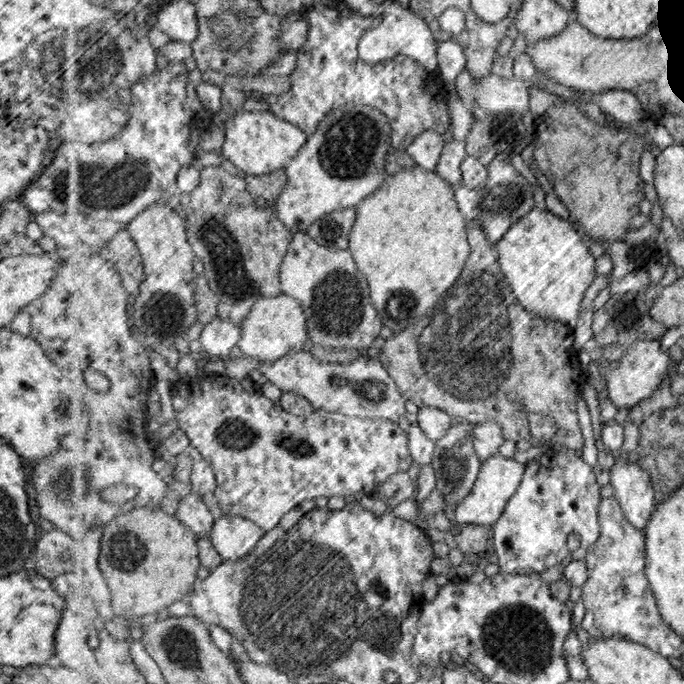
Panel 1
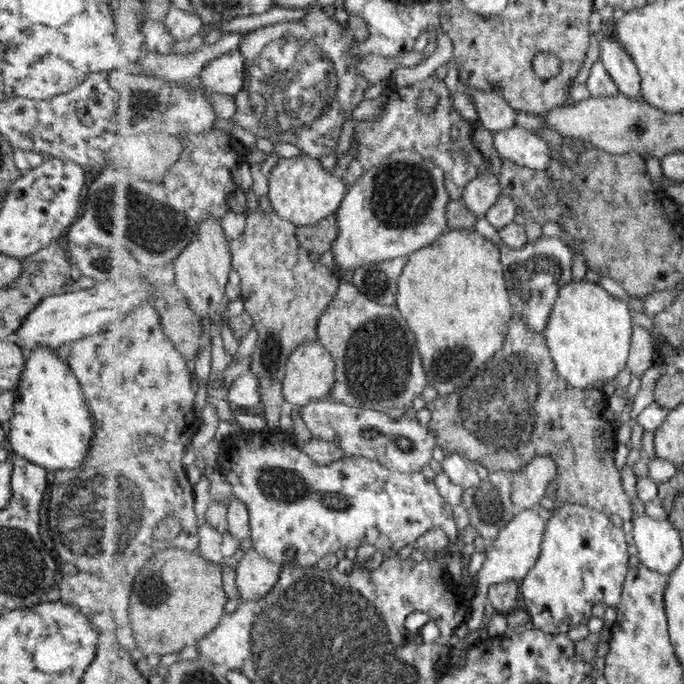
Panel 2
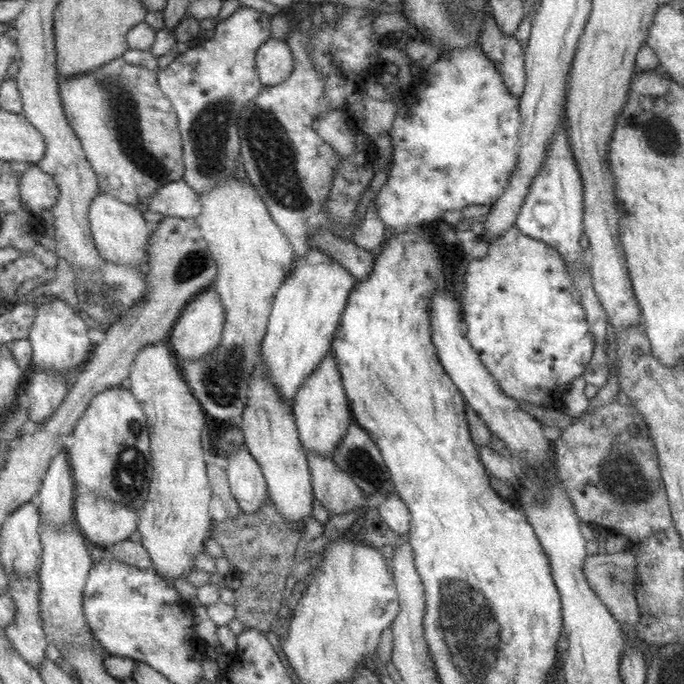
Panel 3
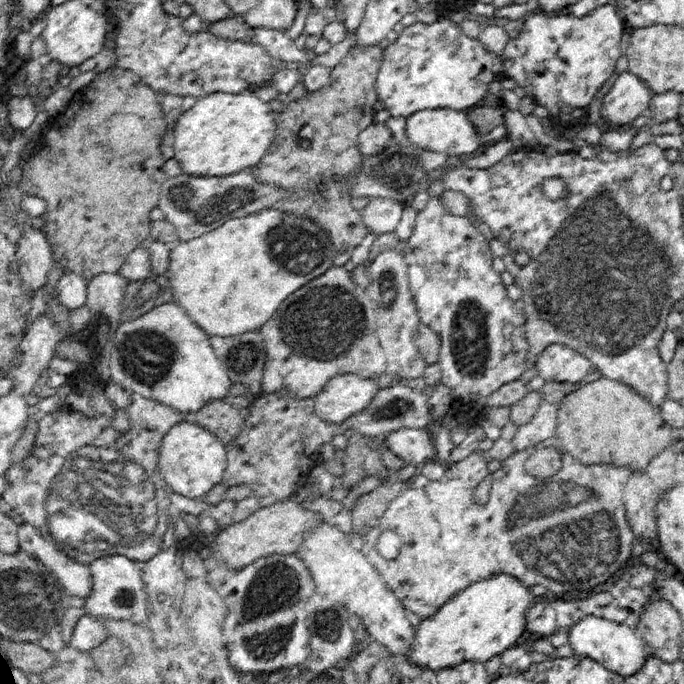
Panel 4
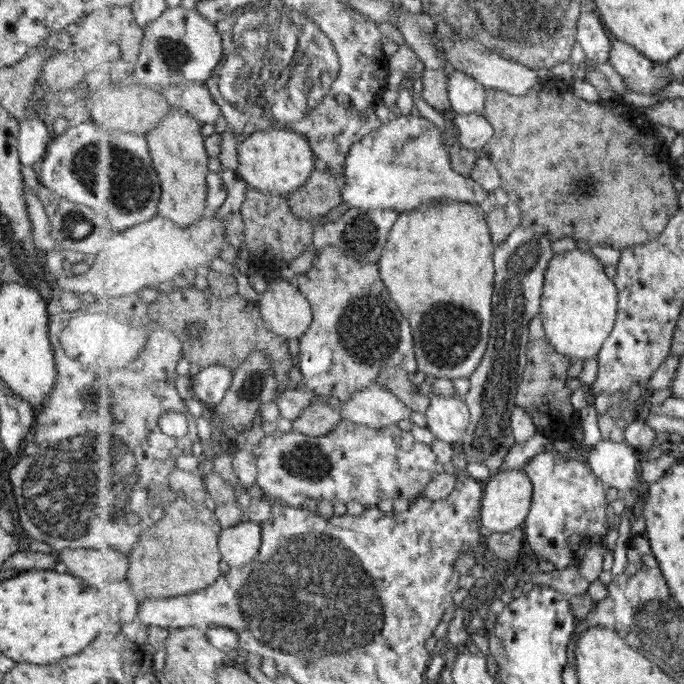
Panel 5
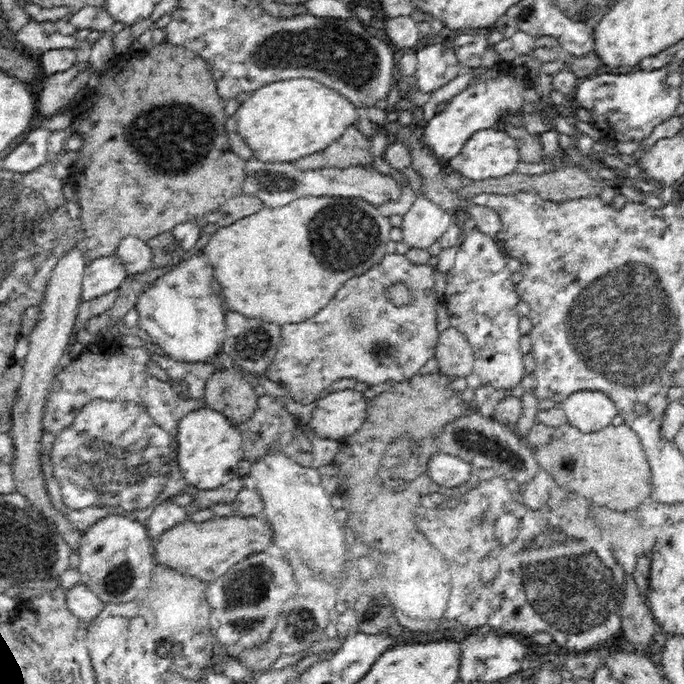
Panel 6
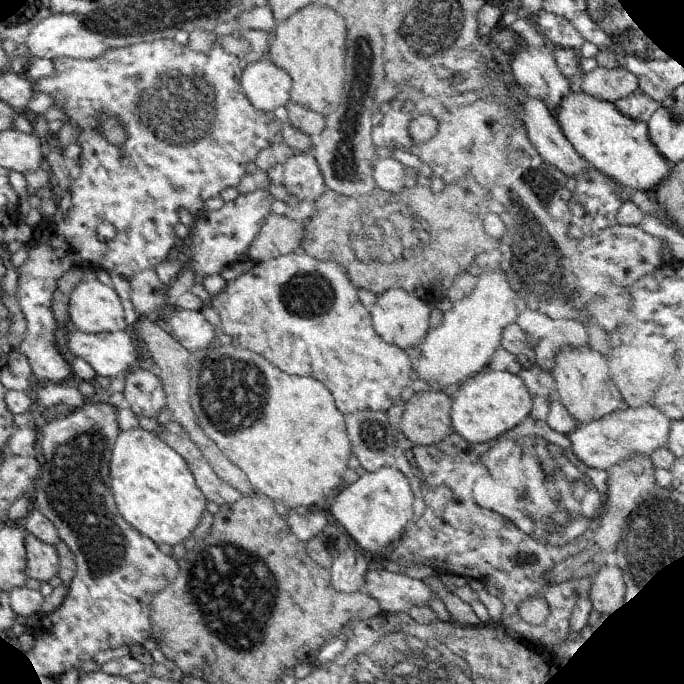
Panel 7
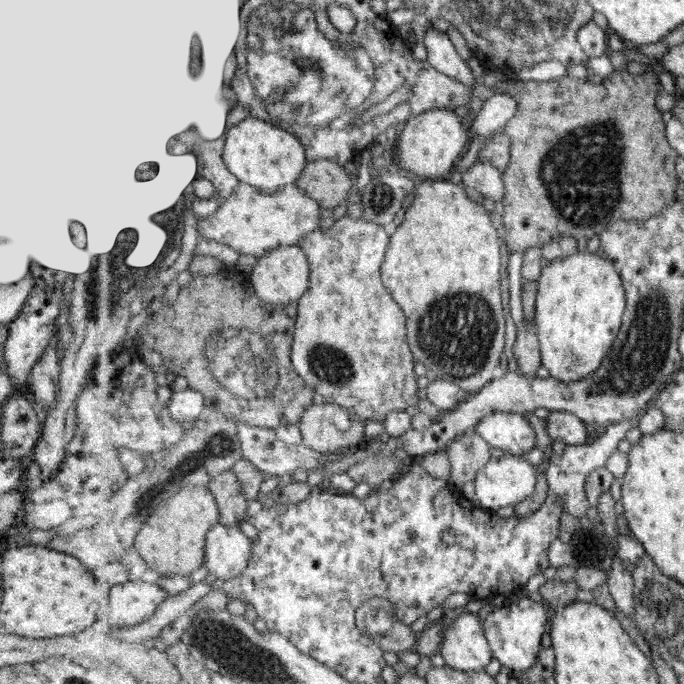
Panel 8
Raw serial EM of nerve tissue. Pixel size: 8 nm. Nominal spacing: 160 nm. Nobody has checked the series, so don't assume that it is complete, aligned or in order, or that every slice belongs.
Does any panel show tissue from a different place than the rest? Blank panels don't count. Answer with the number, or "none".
3

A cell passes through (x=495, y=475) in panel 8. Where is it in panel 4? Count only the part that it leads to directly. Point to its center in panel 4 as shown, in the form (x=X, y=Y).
(x=451, y=131)

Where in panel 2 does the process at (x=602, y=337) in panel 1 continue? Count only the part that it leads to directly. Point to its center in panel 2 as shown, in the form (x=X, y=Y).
(x=673, y=388)

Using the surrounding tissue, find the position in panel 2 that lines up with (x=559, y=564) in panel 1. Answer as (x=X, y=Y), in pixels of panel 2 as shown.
(x=586, y=628)

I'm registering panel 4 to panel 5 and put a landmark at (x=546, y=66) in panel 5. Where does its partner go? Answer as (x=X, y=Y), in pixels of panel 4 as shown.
(x=13, y=243)

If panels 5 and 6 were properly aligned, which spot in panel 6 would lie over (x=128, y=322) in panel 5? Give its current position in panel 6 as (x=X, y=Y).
(x=394, y=558)

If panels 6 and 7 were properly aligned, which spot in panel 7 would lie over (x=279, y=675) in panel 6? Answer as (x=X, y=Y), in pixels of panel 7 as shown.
(x=648, y=236)

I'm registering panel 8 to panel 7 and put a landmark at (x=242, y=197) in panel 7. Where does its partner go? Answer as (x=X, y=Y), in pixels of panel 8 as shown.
(x=322, y=476)

